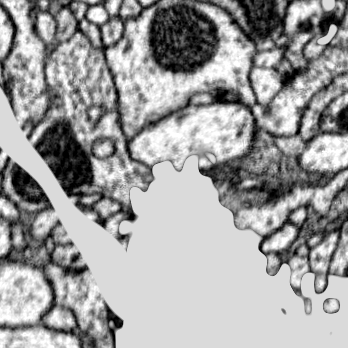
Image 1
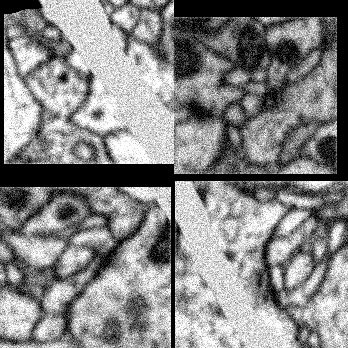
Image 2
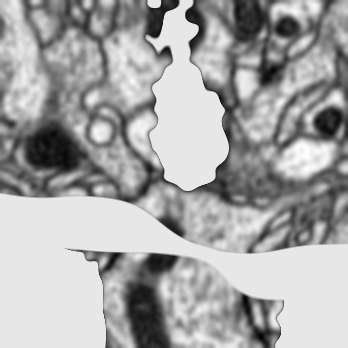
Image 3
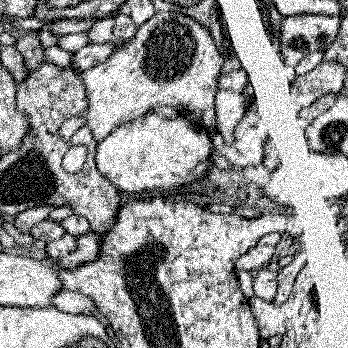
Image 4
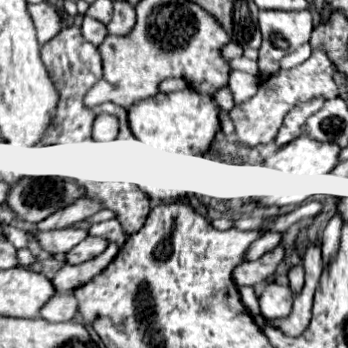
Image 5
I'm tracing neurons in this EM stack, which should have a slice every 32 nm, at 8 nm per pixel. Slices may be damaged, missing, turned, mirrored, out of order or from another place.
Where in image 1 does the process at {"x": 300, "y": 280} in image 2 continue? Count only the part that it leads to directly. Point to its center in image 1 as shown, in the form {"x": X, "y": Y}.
{"x": 296, "y": 273}

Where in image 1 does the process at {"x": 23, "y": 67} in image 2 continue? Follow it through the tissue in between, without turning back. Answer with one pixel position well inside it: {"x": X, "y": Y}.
{"x": 45, "y": 22}

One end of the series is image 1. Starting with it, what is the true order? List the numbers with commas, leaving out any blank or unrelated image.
1, 4, 3, 5, 2

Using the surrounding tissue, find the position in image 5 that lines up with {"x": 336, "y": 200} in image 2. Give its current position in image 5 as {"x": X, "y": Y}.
{"x": 309, "y": 215}

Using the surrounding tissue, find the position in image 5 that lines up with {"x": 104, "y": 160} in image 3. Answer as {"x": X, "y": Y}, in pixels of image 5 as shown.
{"x": 106, "y": 196}

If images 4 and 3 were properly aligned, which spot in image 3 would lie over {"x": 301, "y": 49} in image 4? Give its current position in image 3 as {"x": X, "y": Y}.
{"x": 290, "y": 32}

